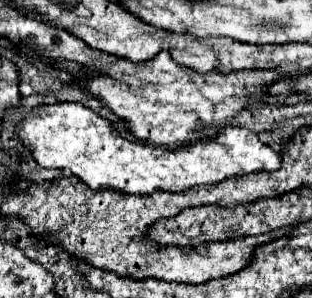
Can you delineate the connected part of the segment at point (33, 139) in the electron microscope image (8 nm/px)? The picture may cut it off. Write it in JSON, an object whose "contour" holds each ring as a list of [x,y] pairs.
{"contour":[[[52,103],[34,109],[16,129],[32,149],[34,159],[46,169],[64,169],[82,179],[92,191],[114,189],[130,195],[152,195],[156,191],[188,191],[200,185],[216,185],[230,177],[280,169],[282,155],[262,143],[254,131],[226,127],[214,139],[202,139],[190,147],[166,149],[142,141],[130,141],[114,133],[108,119],[82,103]]]}

